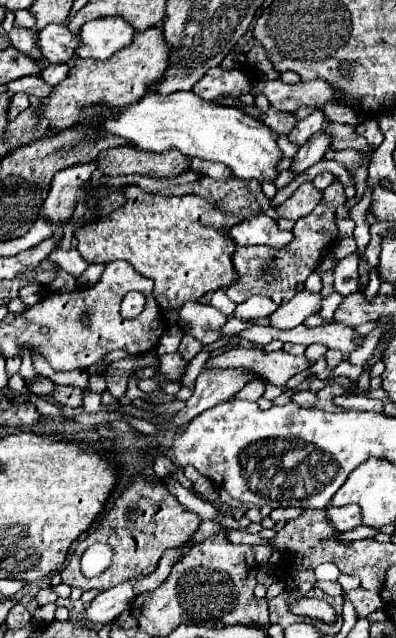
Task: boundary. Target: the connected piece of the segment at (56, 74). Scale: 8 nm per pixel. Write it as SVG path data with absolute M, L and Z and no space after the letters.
M58 63L58 65L48 65L40 75L46 83L50 85L58 85L60 81L64 81L64 77L68 75L70 71L70 65L68 63Z

